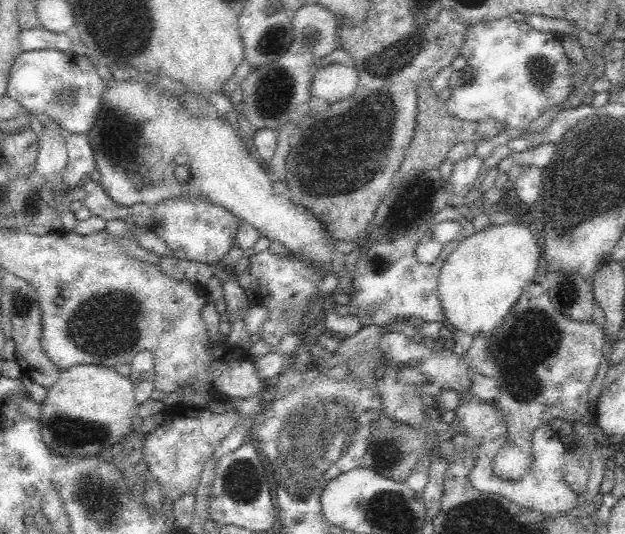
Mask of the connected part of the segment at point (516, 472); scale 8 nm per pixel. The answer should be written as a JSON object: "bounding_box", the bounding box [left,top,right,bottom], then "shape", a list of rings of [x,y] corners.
{"bounding_box":[465,281,604,480],"shape":[[[530,281],[525,289],[510,310],[510,315],[506,315],[504,323],[496,329],[496,333],[482,339],[474,339],[474,345],[468,349],[465,358],[472,374],[492,377],[499,387],[499,395],[494,401],[504,414],[508,432],[508,441],[500,447],[499,453],[493,459],[493,473],[500,480],[518,480],[531,471],[533,457],[530,442],[540,425],[556,419],[575,422],[586,415],[590,406],[588,391],[604,357],[603,327],[594,323],[592,318],[576,321],[562,315],[551,303],[547,291],[542,285],[536,285],[535,281]]]}

